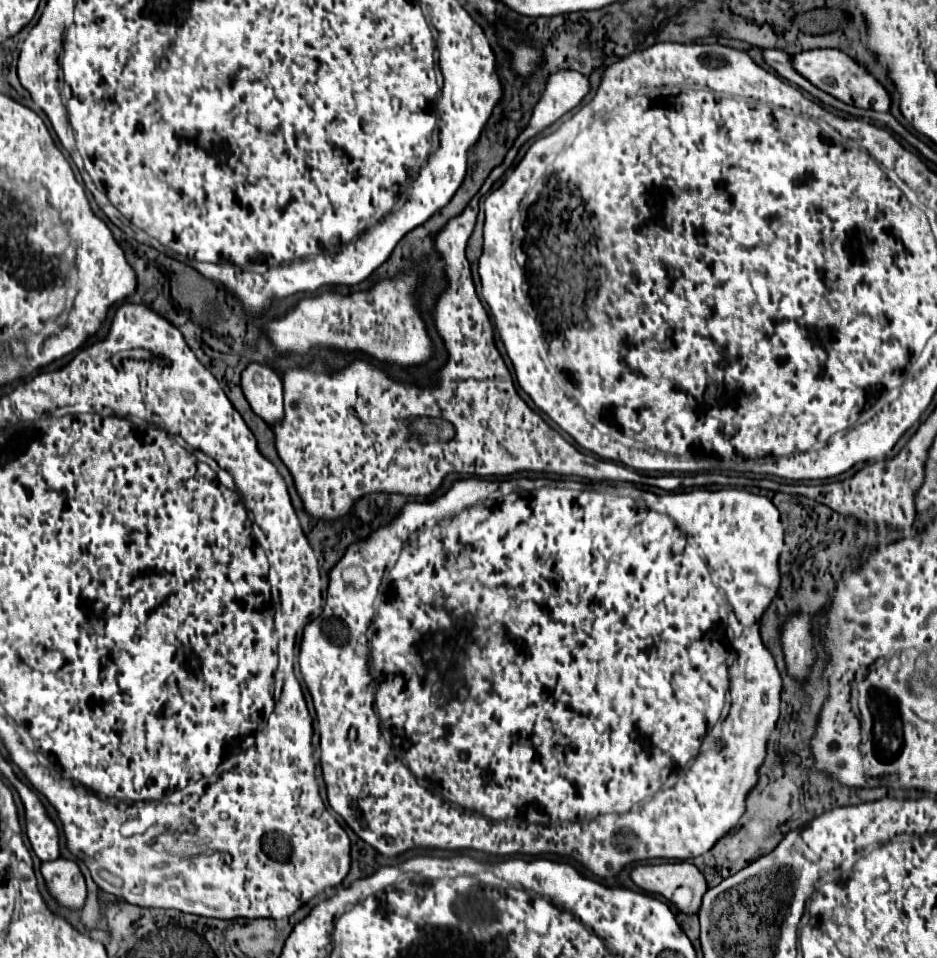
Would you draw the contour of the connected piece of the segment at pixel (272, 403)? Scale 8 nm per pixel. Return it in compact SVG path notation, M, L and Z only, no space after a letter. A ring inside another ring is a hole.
M248 365L242 373L242 391L252 411L270 427L284 417L282 409L282 381L266 365Z

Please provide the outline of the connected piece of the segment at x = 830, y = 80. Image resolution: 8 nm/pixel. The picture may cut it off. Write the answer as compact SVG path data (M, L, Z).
M812 49L804 51L796 57L792 57L792 65L800 75L804 75L808 81L812 81L818 89L824 89L826 93L834 95L836 99L856 105L862 109L874 109L874 111L888 111L890 109L890 95L882 87L882 83L868 73L868 69L842 53L840 49Z

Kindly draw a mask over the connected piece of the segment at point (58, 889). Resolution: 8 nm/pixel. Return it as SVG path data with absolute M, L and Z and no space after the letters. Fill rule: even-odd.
M60 857L56 861L42 863L40 871L46 879L46 885L52 893L52 897L56 897L60 905L76 907L76 909L84 907L86 882L76 861Z

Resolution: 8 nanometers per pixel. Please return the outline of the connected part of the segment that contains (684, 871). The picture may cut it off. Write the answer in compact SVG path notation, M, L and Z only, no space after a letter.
M688 861L680 863L662 863L662 865L638 865L632 869L632 881L646 893L662 895L670 901L674 889L686 885L694 891L692 913L700 911L702 897L708 891L704 875L696 869L696 865Z

